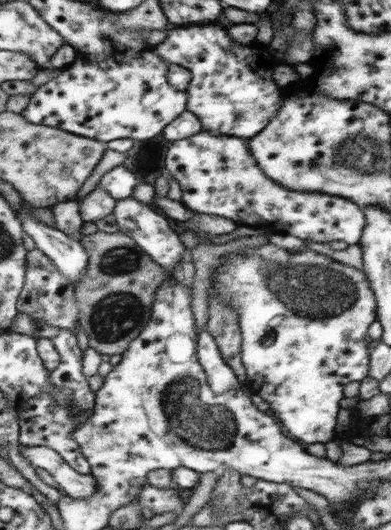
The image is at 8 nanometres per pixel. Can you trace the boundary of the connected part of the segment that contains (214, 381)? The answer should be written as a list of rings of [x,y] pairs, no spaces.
[[[206,330],[197,335],[197,359],[207,376],[207,384],[216,394],[240,388],[235,372],[224,362],[214,337]]]

